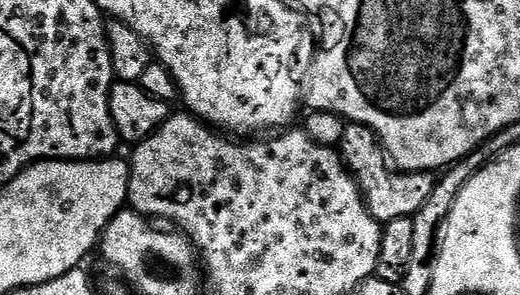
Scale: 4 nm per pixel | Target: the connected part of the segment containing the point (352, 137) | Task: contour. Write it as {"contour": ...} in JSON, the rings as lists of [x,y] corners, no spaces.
{"contour":[[[347,123],[340,151],[347,167],[358,181],[365,197],[370,213],[383,225],[396,218],[415,216],[428,202],[436,183],[433,172],[403,172],[395,165],[394,160],[375,135],[373,129],[363,124]]]}

